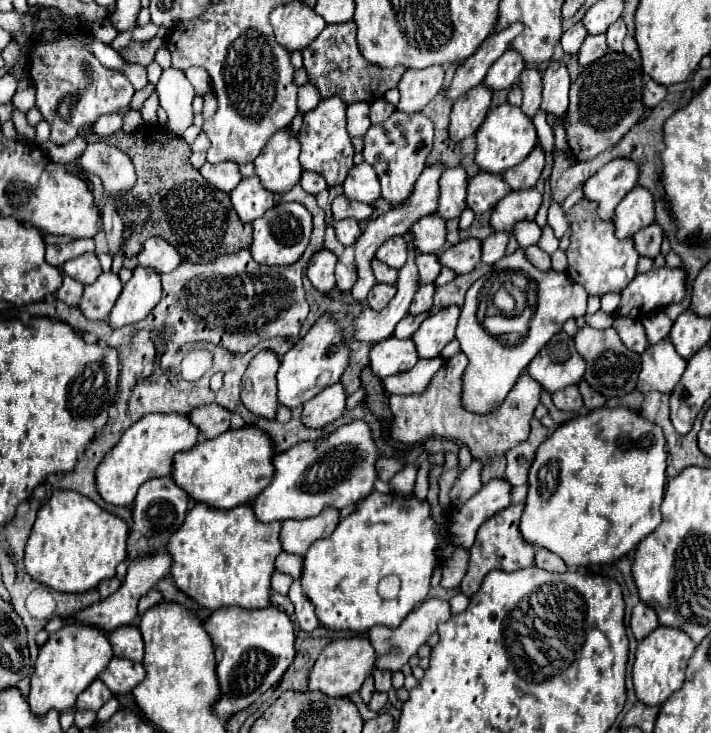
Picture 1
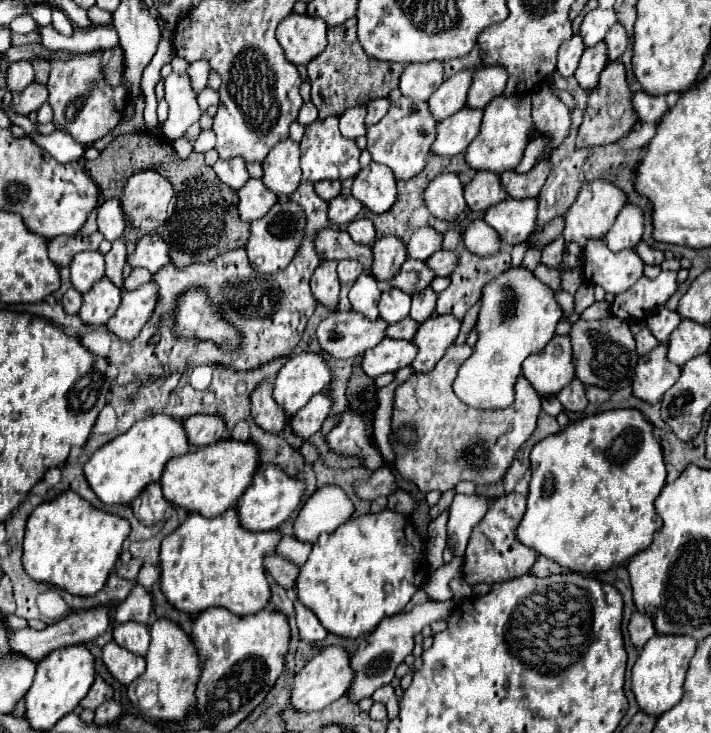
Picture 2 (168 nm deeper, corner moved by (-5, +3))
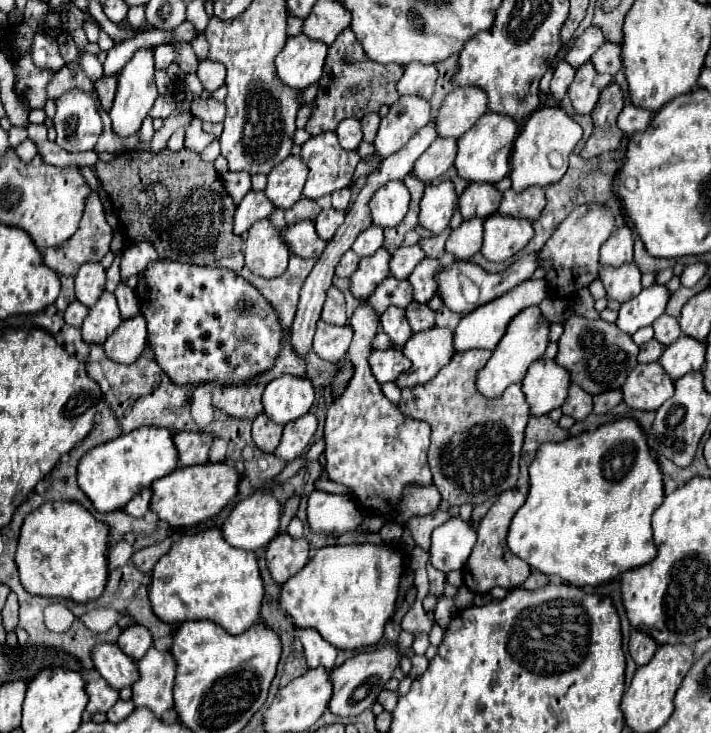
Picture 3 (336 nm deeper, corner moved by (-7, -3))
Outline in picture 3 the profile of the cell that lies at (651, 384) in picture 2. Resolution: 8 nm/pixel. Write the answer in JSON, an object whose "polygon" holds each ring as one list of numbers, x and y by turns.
{"polygon":[[658,362,638,364,622,386,622,400,632,410,658,410,674,394,674,382]]}

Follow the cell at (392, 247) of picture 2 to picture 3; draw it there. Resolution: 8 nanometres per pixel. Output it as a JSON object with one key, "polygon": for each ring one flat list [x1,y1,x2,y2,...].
{"polygon":[[386,248,378,250,378,254,370,258,362,258,358,264,358,270,350,276,350,292,358,300,366,300,378,282,382,282,386,276,390,276,390,252]]}

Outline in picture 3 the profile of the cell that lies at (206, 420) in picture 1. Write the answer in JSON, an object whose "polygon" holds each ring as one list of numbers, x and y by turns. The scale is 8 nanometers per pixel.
{"polygon":[[178,432,178,434,174,434,174,446,178,450,180,466,206,464,210,444,212,444,212,436,206,432]]}

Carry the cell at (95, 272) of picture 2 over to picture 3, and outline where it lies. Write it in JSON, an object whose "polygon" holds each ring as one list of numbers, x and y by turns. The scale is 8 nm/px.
{"polygon":[[86,262,80,266,76,274,76,298,84,306,94,306,94,302,104,292,106,282,106,270,98,262]]}

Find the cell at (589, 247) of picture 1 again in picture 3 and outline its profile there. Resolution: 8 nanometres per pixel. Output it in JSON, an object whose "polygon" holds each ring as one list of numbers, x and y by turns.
{"polygon":[[634,262,624,264,620,268,610,268,610,266,600,268,600,280,604,282,606,296,610,300,618,300,618,302,626,302,626,300,638,296,642,290,640,270]]}

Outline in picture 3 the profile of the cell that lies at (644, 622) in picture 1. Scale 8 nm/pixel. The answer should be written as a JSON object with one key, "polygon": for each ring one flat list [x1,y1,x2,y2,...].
{"polygon":[[632,630,630,634,630,644,628,644,628,650,630,650,630,656,634,658,634,662,638,666,642,664,648,664,656,652,656,642,646,634,646,632,640,632,640,630]]}

